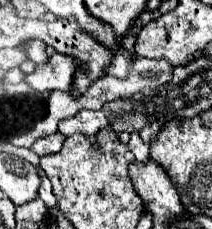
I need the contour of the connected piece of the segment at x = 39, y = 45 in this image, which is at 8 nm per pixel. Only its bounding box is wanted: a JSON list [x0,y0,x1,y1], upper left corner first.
[25,40,47,66]

